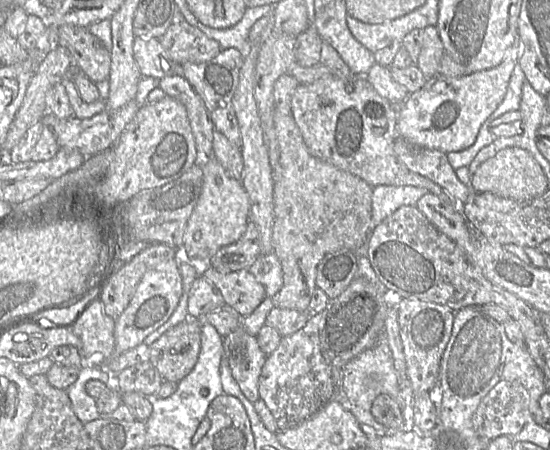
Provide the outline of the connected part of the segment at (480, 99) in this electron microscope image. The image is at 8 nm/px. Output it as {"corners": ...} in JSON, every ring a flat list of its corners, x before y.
{"corners":[[518,40,494,68,457,78,438,74,429,79,422,89,410,94,401,105,397,105,397,135,414,145,446,154,469,148,476,141,483,123,503,101,520,54,521,43]]}

